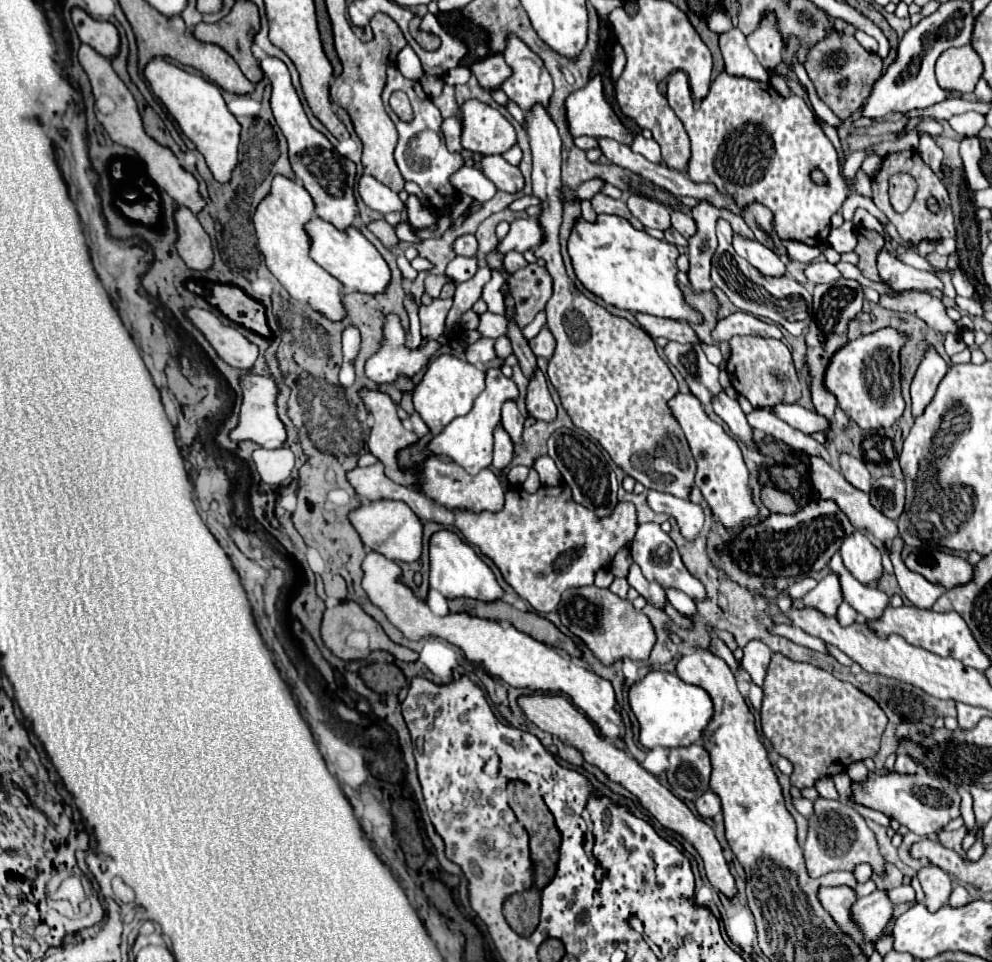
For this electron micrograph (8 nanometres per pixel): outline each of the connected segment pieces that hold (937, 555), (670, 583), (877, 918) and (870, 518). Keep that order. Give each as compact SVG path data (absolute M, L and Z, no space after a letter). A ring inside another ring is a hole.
M937 549L913 551L907 555L905 565L907 569L923 575L927 581L943 585L945 589L965 585L975 577L975 565L971 565L967 559Z
M643 523L643 525L639 525L639 531L635 535L635 543L631 545L631 555L633 555L633 561L641 567L643 575L647 577L647 581L655 581L655 583L659 583L665 589L683 591L693 601L705 601L707 599L705 585L695 575L689 573L689 569L681 561L677 545L673 543L673 539L657 523Z
M875 889L871 895L861 897L855 903L855 919L859 919L859 929L867 939L875 939L887 921L893 917L893 903L885 889Z
M811 457L811 481L815 491L819 493L819 499L831 499L837 503L837 507L849 517L851 525L855 529L863 529L867 531L877 543L891 543L891 539L899 533L897 531L897 523L893 519L887 519L881 511L877 511L871 503L869 503L869 495L851 487L851 483L847 483L847 479L843 479L843 475L839 471L835 471L831 465L827 465L821 457Z

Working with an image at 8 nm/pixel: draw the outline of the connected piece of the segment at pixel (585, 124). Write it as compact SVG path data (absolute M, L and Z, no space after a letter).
M595 75L587 87L571 93L567 97L567 121L573 137L609 137L623 145L633 143L633 135L625 125L617 119L611 105L603 97L601 75Z

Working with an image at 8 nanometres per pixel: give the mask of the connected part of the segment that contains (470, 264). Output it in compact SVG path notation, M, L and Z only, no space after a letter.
M457 257L453 259L447 269L445 269L445 277L453 283L463 283L467 279L471 279L477 271L477 259L463 259L463 257Z

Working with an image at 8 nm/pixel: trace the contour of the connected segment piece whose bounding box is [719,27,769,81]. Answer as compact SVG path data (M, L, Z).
M737 27L723 33L719 39L719 45L725 59L725 71L729 75L739 75L755 81L769 81L769 73L755 59L755 55L751 55L745 35Z

